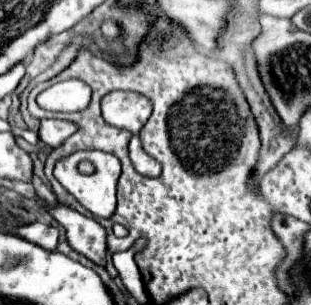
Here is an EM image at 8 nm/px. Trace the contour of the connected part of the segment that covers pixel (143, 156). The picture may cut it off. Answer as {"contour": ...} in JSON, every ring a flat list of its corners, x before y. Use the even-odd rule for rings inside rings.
{"contour":[[134,135,134,137,130,139,130,159,132,159,132,165,134,165,142,175,146,175,146,177,156,177,156,175,160,173,160,163,158,163,156,159,152,159,152,157,144,151,144,147,142,147,138,135]]}

